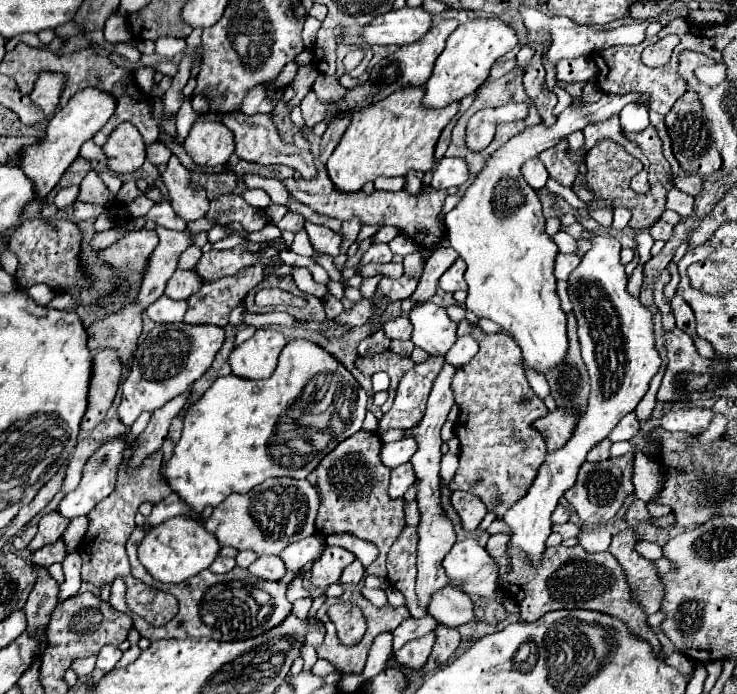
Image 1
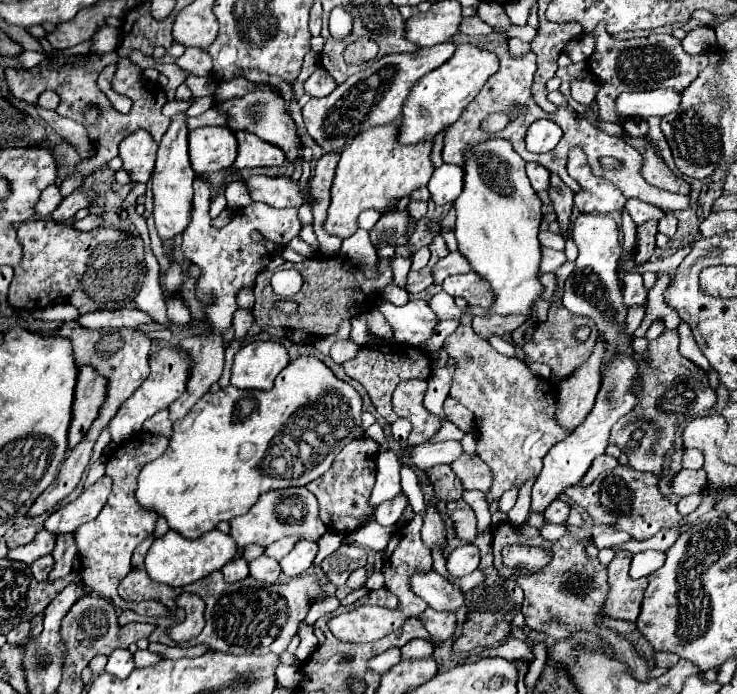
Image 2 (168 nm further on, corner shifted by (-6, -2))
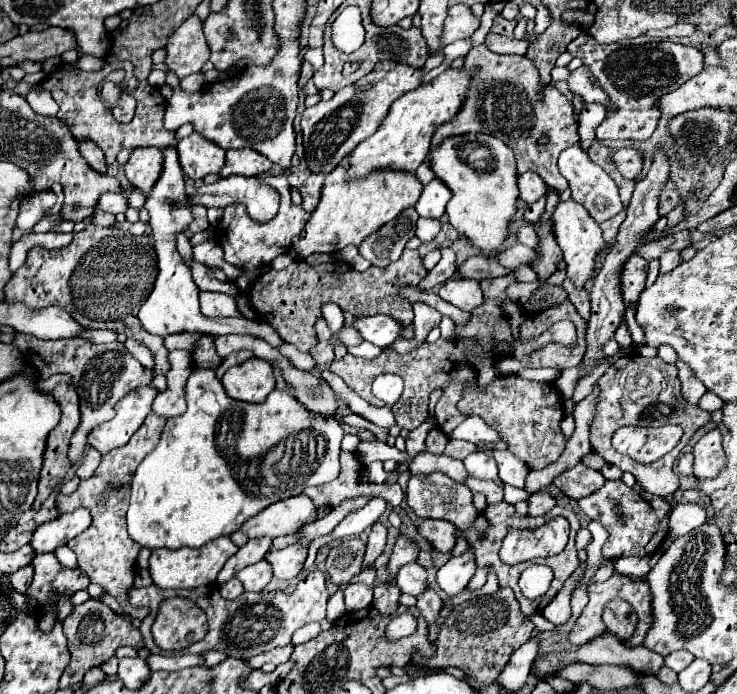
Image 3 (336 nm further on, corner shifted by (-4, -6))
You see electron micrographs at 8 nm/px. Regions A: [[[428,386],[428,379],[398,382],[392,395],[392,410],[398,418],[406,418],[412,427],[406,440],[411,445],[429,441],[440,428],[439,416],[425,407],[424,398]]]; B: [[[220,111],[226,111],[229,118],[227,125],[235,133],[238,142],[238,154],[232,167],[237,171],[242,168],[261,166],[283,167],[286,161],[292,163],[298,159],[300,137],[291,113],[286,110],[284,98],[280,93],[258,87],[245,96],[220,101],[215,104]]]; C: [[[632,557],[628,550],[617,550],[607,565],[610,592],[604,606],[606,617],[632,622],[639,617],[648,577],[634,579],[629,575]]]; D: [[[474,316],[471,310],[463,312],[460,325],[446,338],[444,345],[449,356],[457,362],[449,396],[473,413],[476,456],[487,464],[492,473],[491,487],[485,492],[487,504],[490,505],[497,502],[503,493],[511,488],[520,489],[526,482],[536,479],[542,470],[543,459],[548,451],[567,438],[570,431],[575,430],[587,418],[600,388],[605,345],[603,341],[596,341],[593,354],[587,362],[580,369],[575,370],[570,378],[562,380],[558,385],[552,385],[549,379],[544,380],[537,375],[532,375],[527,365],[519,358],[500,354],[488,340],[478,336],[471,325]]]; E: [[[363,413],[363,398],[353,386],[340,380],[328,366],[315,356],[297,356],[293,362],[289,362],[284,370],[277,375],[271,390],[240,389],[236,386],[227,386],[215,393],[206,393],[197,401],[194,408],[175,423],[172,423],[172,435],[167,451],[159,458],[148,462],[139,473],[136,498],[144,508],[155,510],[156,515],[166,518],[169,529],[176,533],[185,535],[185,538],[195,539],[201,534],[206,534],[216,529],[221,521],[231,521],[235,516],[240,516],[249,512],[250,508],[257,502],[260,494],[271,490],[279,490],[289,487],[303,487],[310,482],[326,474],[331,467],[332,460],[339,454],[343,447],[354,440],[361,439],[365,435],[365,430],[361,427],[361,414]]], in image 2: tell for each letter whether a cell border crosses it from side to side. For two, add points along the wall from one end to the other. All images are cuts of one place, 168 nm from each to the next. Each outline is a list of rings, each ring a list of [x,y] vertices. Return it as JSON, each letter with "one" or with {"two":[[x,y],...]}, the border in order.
{"A":"one","B":{"two":[[234,131],[240,129],[252,132],[262,139],[274,143],[284,153],[286,160]]},"C":"one","D":{"two":[[558,385],[555,395],[554,419],[559,425],[569,431]]},"E":"one"}

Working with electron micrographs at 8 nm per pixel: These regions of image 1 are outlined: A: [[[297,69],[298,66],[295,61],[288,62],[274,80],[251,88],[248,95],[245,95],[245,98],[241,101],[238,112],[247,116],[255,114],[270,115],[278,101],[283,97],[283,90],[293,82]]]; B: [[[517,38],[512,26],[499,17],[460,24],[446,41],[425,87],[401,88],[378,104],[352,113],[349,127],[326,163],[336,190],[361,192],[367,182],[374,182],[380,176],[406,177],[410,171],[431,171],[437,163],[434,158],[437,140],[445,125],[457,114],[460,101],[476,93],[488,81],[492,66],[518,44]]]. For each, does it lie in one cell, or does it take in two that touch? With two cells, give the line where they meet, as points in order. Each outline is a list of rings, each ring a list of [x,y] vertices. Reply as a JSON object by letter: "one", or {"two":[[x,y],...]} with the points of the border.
{"A":{"two":[[264,83],[268,99],[273,99],[274,94],[279,89],[282,91]]},"B":{"two":[[424,87],[420,102],[425,107],[442,108],[453,101],[458,103]]}}

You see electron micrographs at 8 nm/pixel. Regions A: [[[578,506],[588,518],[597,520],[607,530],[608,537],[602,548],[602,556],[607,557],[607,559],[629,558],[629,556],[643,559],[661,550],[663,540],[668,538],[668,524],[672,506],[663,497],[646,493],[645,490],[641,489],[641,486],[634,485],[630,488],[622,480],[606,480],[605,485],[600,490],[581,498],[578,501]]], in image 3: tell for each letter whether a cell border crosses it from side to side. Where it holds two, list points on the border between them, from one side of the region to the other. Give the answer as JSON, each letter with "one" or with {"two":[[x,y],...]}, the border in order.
{"A":"one"}

